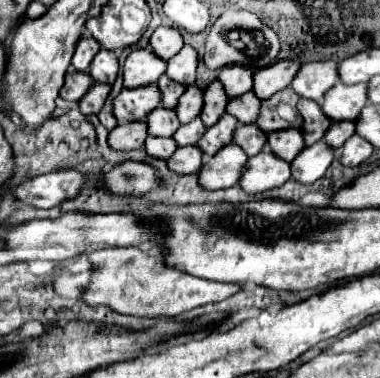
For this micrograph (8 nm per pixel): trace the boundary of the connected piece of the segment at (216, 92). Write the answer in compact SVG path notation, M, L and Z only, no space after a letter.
M211 81L203 91L205 91L205 107L201 109L199 119L205 121L205 127L209 127L209 125L215 125L219 117L225 113L227 95L219 81Z

